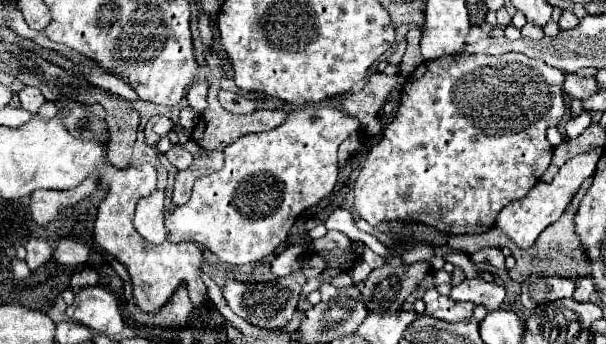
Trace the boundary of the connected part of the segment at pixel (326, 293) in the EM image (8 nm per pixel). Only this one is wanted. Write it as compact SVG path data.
M326 268L323 271L324 281L320 288L321 301L323 302L328 302L328 300L331 300L334 293L336 293L337 291L337 288L329 283L329 279L331 278L329 270L330 270L329 268Z

